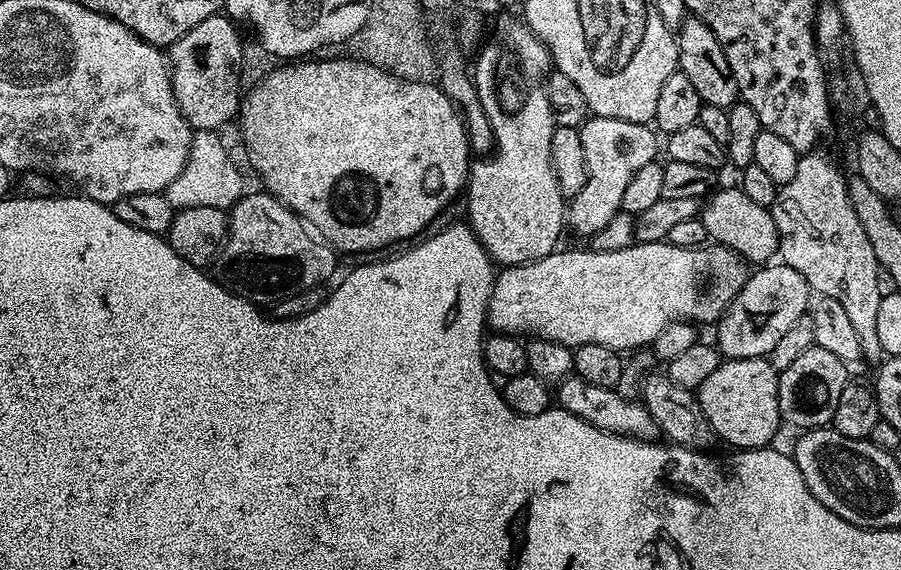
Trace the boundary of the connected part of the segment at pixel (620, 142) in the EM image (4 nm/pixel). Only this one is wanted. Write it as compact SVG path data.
M592 116L585 120L579 130L582 150L586 150L588 181L578 195L571 197L570 207L566 212L566 224L578 235L590 238L621 211L622 194L626 194L630 178L634 178L634 174L638 174L642 166L657 159L657 133L647 124L601 116Z

